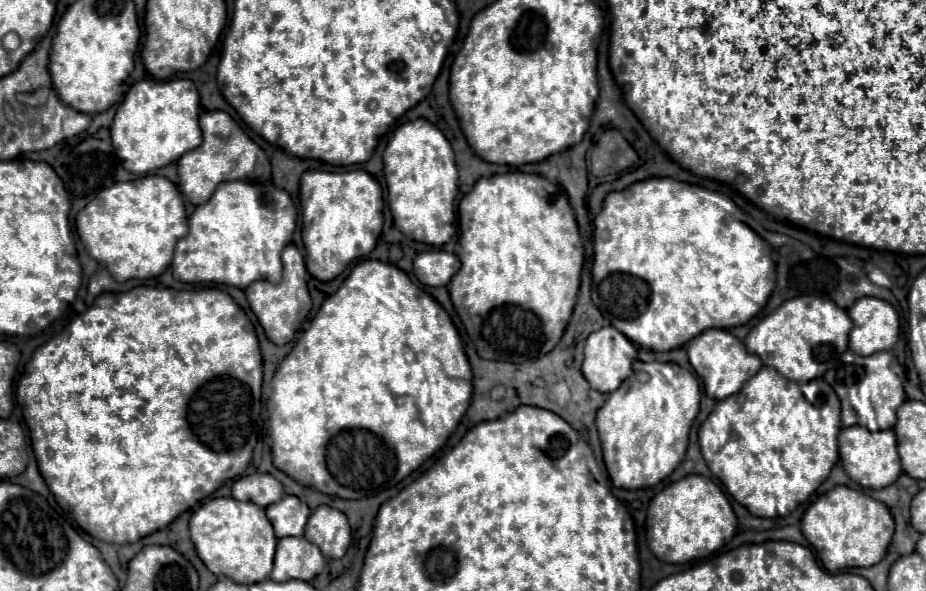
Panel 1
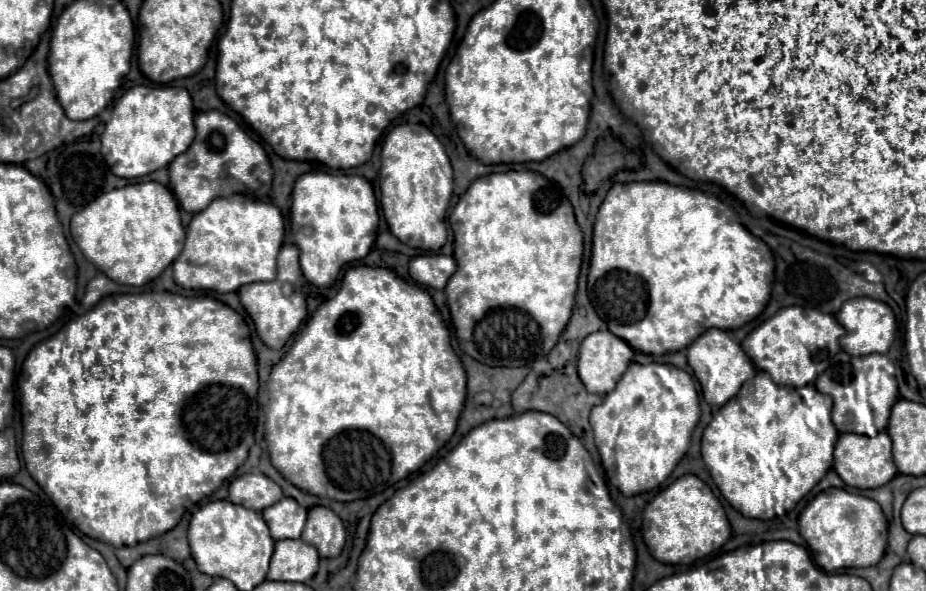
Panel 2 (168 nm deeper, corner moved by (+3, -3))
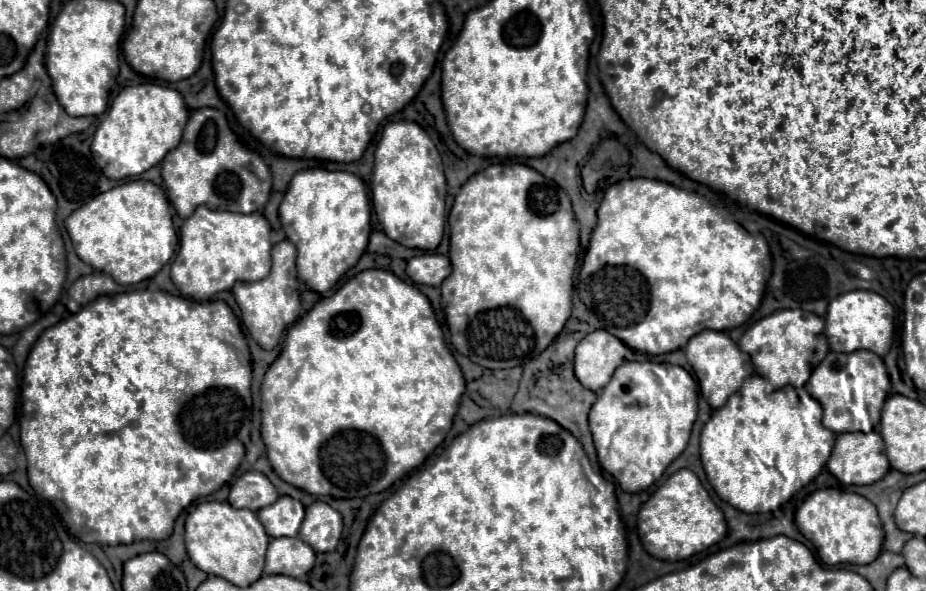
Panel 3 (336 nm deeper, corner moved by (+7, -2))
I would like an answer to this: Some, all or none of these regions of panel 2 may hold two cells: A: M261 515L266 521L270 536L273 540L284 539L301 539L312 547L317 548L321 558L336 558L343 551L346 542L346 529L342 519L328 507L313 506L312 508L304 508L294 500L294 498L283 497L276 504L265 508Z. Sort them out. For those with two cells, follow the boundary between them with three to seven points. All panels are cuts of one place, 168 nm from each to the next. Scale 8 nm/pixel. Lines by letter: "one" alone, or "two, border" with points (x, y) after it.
A: two, border (307, 509), (306, 519), (300, 535), (301, 538)

